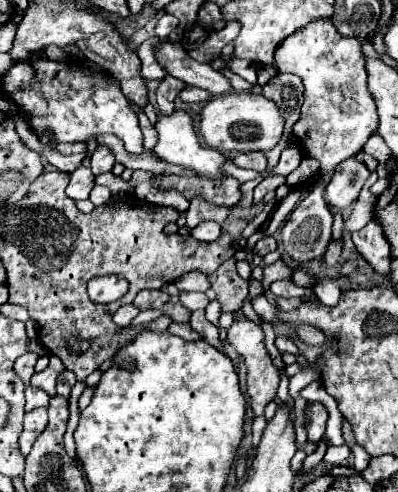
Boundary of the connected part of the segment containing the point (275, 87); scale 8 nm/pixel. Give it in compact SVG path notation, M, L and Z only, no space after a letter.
M278 74L266 86L262 86L262 94L268 100L276 102L280 114L284 116L284 134L272 150L264 152L264 156L268 160L268 168L256 178L256 182L262 182L266 178L266 174L272 174L272 168L280 160L280 152L296 142L296 138L292 134L292 126L300 118L300 108L302 108L302 102L304 102L304 98L302 98L304 84L296 74Z

